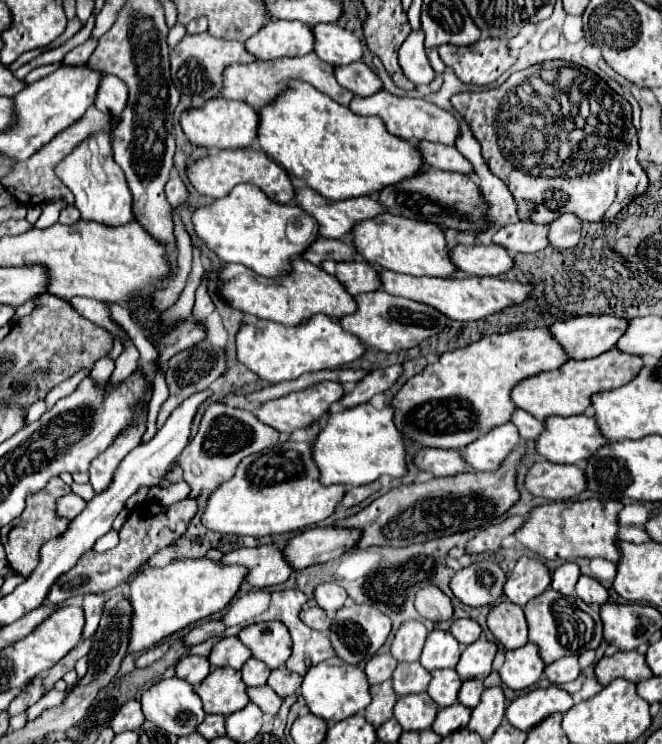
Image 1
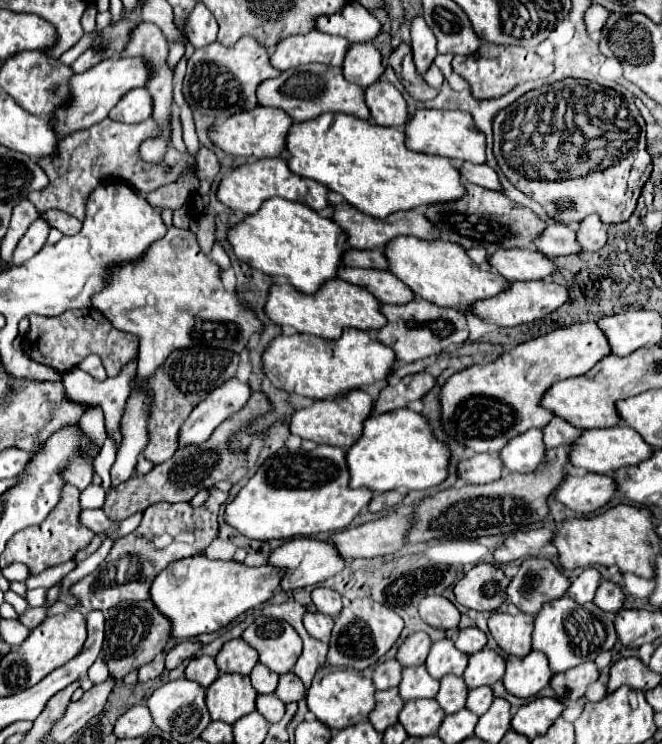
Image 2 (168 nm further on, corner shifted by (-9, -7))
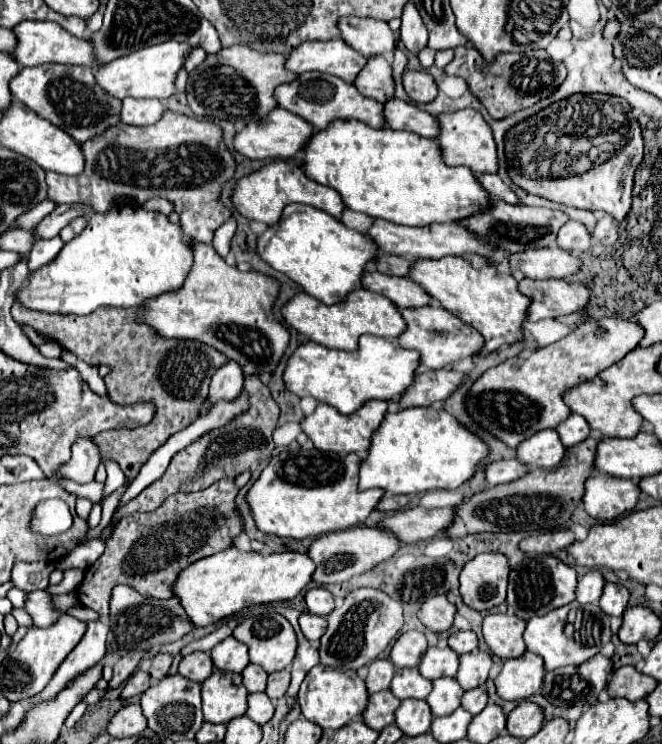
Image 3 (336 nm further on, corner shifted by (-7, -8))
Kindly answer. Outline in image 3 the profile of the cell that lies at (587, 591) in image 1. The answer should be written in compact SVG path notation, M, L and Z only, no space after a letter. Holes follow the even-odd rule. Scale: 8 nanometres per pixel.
M607 582L603 596L599 600L599 606L609 616L623 616L625 608L627 608L627 600L629 600L629 590L625 586Z

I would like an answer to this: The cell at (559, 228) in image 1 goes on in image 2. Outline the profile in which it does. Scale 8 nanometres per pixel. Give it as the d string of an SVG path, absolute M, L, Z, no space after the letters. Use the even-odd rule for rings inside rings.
M597 215L585 217L577 229L577 243L581 251L599 251L607 243L607 225L603 225Z

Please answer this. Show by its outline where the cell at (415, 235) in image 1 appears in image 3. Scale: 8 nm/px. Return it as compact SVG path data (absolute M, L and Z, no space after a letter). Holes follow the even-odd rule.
M447 256L439 260L417 260L411 266L409 276L421 284L445 310L453 312L457 318L481 332L487 352L523 340L523 320L527 318L531 298L519 292L517 280L511 274L501 274L495 270L495 266L489 264L473 268L463 258Z

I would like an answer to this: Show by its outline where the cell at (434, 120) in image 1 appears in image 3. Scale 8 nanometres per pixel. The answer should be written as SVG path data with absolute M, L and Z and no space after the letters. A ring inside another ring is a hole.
M465 108L451 114L439 114L441 124L441 136L437 142L443 150L443 160L447 166L467 166L475 174L497 174L499 160L497 160L497 144L493 140L489 124L483 120L483 116L477 110Z

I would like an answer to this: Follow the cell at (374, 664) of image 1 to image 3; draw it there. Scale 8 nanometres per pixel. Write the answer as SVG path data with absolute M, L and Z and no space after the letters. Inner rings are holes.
M389 658L373 660L369 664L369 674L365 678L365 684L367 684L369 694L381 692L381 690L389 690L389 684L393 680L393 674L395 674L395 666L393 666L393 662Z

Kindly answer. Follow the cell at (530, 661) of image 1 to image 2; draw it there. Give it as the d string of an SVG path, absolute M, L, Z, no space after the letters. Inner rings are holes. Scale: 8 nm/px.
M531 651L525 657L509 657L503 677L505 689L515 697L533 697L549 685L553 673L547 657L541 651Z

